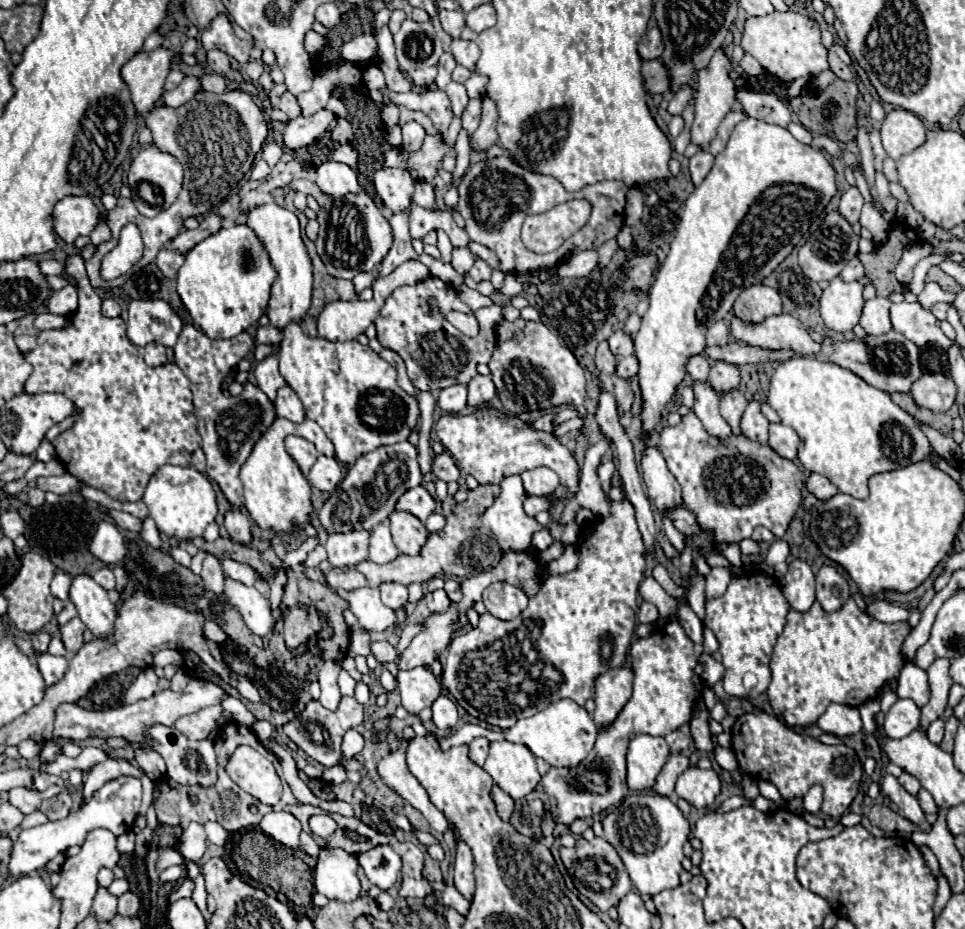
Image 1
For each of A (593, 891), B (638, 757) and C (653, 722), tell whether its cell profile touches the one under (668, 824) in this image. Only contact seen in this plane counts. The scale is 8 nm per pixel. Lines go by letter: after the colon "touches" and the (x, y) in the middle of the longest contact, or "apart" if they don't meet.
A: touches (621, 861)
B: touches (639, 791)
C: touches (616, 805)

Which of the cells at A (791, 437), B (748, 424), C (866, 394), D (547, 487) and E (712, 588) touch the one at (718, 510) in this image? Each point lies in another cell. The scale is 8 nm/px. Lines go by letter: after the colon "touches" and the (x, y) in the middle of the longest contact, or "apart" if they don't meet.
A: touches (773, 450)
B: touches (752, 439)
C: touches (800, 466)
D: apart
E: apart

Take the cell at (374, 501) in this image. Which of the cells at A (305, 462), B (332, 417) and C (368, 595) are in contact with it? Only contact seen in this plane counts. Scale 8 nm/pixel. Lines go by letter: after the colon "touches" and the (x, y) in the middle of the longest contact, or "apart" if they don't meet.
A: apart
B: touches (375, 449)
C: apart

